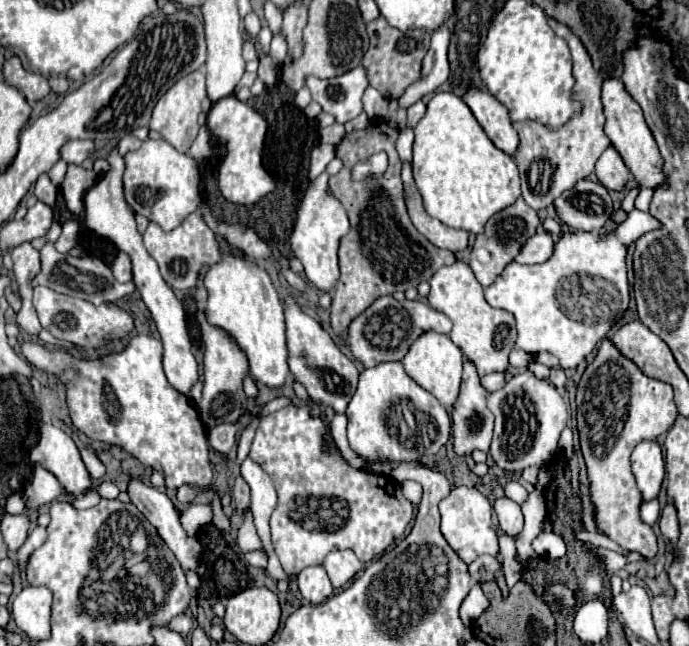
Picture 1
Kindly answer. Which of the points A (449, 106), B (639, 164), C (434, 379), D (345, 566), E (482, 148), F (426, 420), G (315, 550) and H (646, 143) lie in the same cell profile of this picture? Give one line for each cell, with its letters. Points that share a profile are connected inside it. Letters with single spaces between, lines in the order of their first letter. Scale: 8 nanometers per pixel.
A E
B H
C
D
F
G

